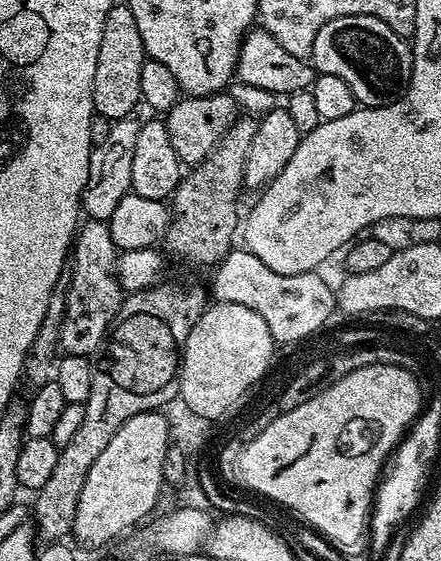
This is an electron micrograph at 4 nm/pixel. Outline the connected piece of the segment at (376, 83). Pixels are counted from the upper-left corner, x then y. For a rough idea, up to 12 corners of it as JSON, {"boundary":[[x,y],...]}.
{"boundary":[[337,16],[309,61],[360,107],[401,100],[408,39],[373,16]]}

